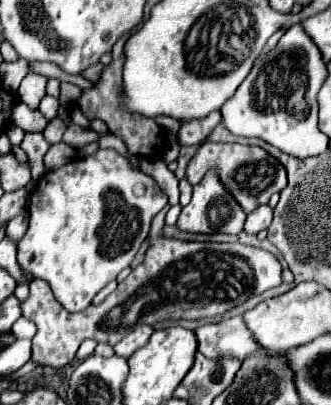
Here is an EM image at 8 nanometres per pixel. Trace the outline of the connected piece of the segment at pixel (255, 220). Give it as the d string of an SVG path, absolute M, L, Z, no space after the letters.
M261 205L259 209L255 209L253 213L247 215L245 231L251 235L257 235L259 231L263 231L271 225L271 219L273 219L273 209L269 205Z

